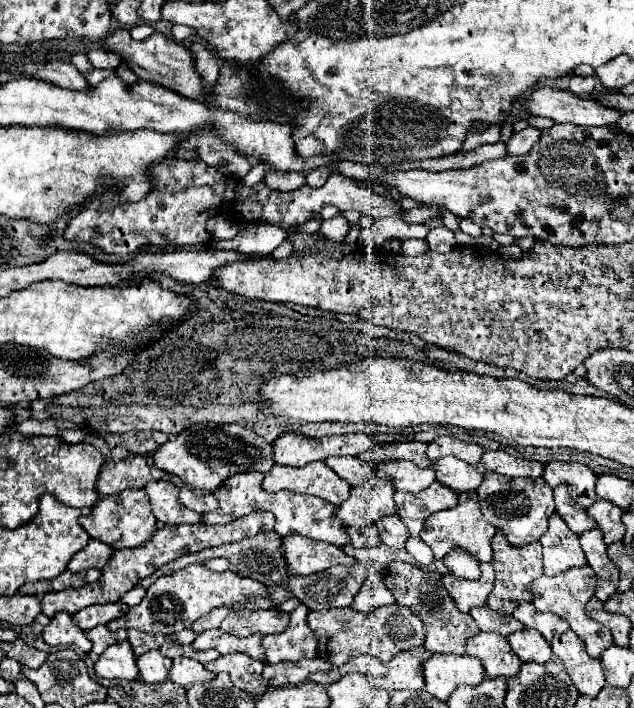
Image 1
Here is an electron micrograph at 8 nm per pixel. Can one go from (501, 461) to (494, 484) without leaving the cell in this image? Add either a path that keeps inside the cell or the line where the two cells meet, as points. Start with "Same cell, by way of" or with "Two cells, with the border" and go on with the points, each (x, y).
Two cells, with the border (483, 471), (494, 471), (495, 473), (505, 475), (505, 477), (510, 477), (511, 479), (538, 479), (542, 476)

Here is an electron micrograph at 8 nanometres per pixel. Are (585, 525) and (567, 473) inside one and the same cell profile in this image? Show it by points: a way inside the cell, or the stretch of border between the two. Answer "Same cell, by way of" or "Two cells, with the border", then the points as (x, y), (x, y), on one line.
Two cells, with the border (554, 490), (558, 486), (566, 485), (571, 497), (587, 510)

